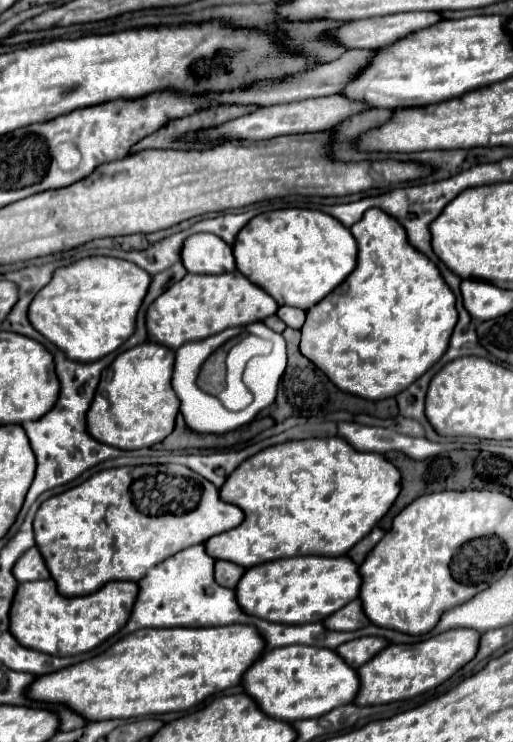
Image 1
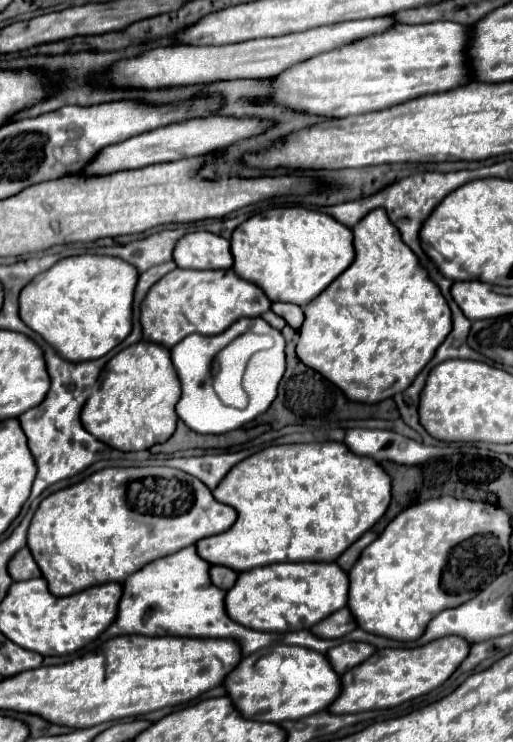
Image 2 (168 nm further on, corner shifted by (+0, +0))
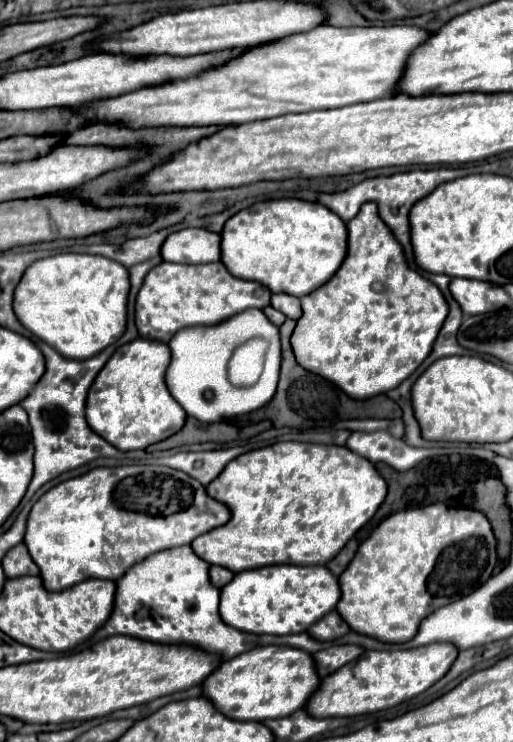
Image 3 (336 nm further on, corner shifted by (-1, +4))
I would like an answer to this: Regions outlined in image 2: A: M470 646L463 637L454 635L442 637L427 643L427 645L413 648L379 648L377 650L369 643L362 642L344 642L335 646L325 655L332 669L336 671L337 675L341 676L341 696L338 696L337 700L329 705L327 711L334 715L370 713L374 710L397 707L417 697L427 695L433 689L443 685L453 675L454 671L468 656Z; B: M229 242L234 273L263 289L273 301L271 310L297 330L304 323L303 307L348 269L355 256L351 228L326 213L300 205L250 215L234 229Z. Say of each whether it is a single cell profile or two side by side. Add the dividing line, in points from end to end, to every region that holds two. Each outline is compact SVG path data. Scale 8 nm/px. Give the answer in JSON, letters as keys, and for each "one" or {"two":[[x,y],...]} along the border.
{"A":{"two":[[376,650],[360,664],[348,668],[340,675]]},"B":{"two":[[273,302],[295,303],[299,304],[302,308]]}}

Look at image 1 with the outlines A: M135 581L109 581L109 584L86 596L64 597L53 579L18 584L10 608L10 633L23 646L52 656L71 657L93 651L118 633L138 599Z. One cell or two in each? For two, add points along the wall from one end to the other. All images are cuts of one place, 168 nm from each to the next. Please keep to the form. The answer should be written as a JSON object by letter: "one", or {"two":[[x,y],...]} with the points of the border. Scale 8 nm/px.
{"A":"one"}

